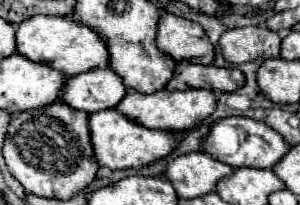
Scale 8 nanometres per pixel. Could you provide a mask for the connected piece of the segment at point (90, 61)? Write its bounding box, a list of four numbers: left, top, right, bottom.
[17,16,107,74]

